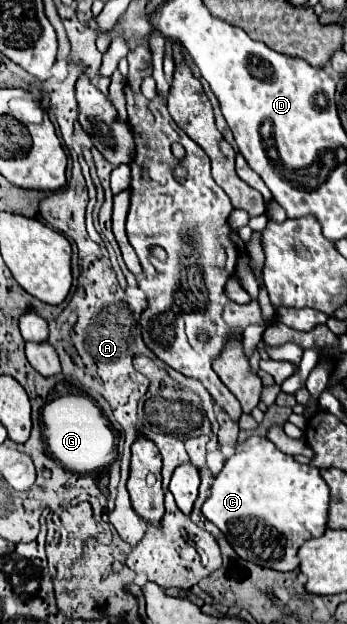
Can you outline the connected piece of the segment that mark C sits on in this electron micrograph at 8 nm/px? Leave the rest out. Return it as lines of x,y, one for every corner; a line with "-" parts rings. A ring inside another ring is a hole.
249,436
243,444
237,444
235,454
225,462
223,470
215,476
211,486
211,496
203,504
203,514
211,520
233,546
233,550
253,564
289,572
299,568
297,550
299,546
315,536
321,536
327,528
327,508
329,508
329,486
321,478
319,470
293,460
293,456
283,454
275,448
269,438

